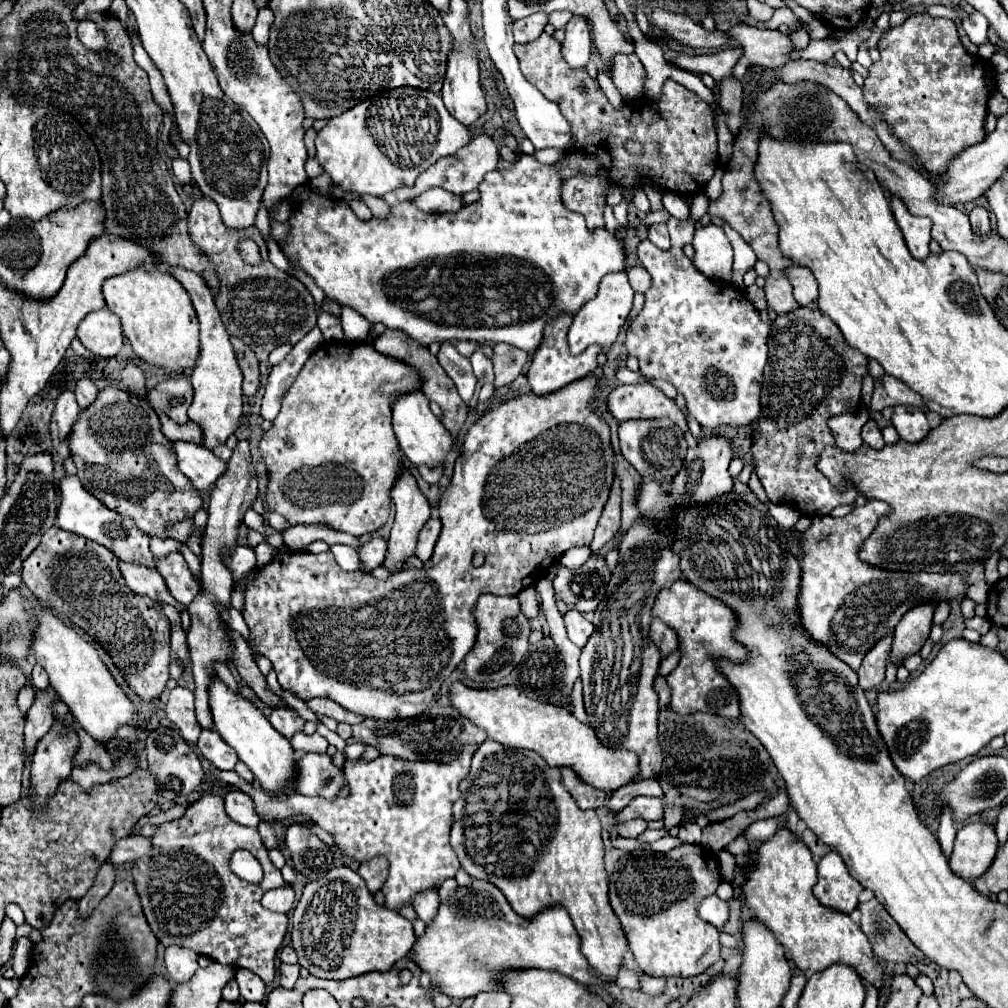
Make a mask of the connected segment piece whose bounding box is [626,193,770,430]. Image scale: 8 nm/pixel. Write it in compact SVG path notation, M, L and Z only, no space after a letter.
M699 193L693 197L692 204L690 206L691 213L690 218L684 222L684 220L676 220L676 218L670 218L668 222L668 230L670 230L670 240L672 240L672 246L668 250L660 250L656 248L652 242L640 242L638 246L638 256L640 256L640 262L642 266L650 272L652 276L652 288L646 292L646 304L642 308L642 312L634 318L632 322L632 328L626 332L626 348L632 356L636 356L640 360L640 372L644 376L650 376L650 378L662 378L662 380L668 380L676 386L676 390L686 398L686 406L688 406L688 412L700 422L700 426L708 428L708 430L718 430L722 426L730 426L730 428L742 428L742 426L750 426L756 422L758 414L760 414L760 390L762 390L762 370L768 362L768 330L770 326L766 322L760 320L758 316L758 310L742 298L742 294L734 288L734 286L726 286L724 282L712 282L710 278L704 278L700 276L700 272L692 266L692 260L688 256L684 256L682 248L684 244L692 242L692 234L694 234L694 220L701 218L706 212L709 205L709 198L705 193Z

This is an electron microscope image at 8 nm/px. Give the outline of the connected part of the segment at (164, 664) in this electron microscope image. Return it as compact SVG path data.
M52 526L38 548L24 560L20 576L44 606L64 614L98 642L134 694L150 702L160 698L168 682L170 622L162 614L160 604L128 590L116 562L118 558L106 546Z

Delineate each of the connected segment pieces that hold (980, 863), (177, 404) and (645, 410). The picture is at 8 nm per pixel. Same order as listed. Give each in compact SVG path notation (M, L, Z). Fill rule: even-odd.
M982 820L964 824L956 834L950 868L956 876L972 882L990 868L996 850L998 838L992 824Z
M172 376L164 382L160 382L150 394L148 402L164 410L174 422L184 424L188 422L188 406L192 404L192 384L188 376Z
M646 382L614 388L608 396L608 410L618 422L638 418L672 418L672 422L676 422L682 430L688 430L684 414L674 400Z

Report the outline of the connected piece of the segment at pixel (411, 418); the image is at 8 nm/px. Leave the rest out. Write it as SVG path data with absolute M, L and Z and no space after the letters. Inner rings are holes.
M420 390L404 394L396 402L392 402L392 426L394 426L394 432L396 432L398 444L404 452L404 456L414 466L424 466L424 464L426 466L438 466L438 464L444 462L444 458L452 450L450 434L444 430L444 426L432 414L428 404L430 404L428 398Z

